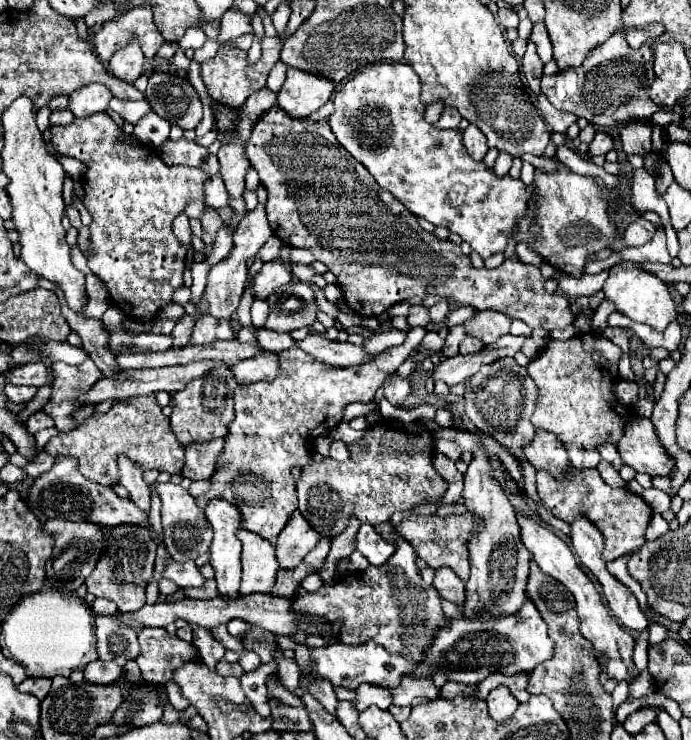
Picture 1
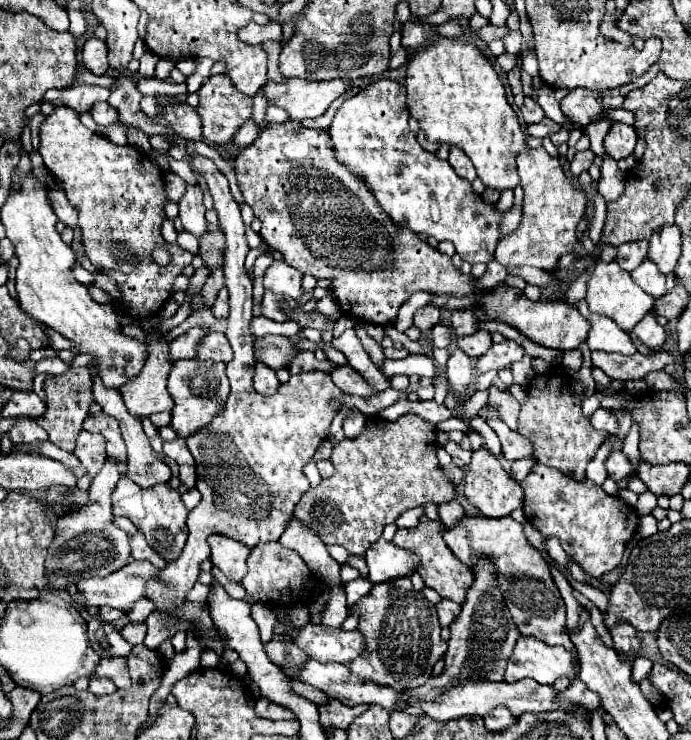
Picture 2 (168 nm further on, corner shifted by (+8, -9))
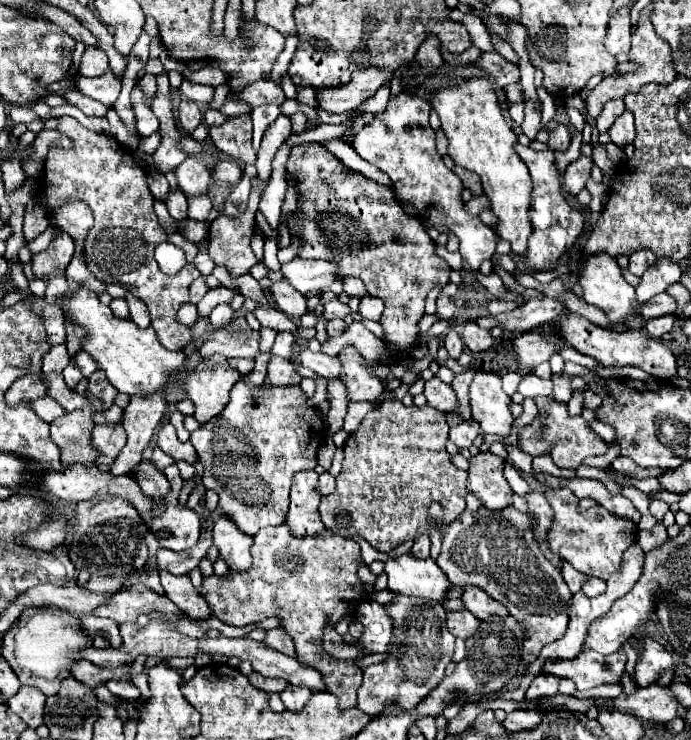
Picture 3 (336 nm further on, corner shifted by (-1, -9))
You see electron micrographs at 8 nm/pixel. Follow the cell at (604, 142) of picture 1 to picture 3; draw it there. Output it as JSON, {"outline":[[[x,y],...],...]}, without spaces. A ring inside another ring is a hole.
{"outline":[[[580,156],[578,160],[574,160],[574,162],[566,168],[566,172],[564,172],[564,176],[562,176],[562,184],[564,184],[566,192],[570,192],[570,194],[576,196],[576,194],[586,186],[586,182],[588,182],[588,178],[590,178],[592,166],[594,166],[594,160],[592,160],[590,156]]]}

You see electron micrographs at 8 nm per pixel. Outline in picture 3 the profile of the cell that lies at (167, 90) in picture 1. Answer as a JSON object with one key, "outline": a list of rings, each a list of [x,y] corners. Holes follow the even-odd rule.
{"outline":[[[180,104],[178,106],[178,122],[186,132],[192,132],[202,122],[202,108],[196,104]]]}

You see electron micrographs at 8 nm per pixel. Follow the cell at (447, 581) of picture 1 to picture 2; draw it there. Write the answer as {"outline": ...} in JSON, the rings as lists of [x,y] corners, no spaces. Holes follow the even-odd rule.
{"outline":[[[441,600],[437,606],[437,614],[439,614],[441,626],[451,626],[451,622],[461,614],[461,606],[451,600]]]}

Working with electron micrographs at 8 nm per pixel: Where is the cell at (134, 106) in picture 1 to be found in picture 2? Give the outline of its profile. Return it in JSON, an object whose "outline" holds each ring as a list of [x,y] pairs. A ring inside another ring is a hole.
{"outline":[[[95,102],[89,110],[89,114],[93,116],[93,120],[101,126],[111,126],[117,122],[117,112],[113,110],[113,106],[109,106],[107,102]]]}

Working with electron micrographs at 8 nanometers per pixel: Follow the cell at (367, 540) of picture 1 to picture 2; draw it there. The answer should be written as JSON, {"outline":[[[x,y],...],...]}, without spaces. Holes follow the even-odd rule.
{"outline":[[[379,538],[365,552],[365,560],[369,566],[369,580],[373,584],[389,582],[405,576],[411,578],[411,574],[417,572],[417,566],[419,566],[417,554],[411,554],[409,550],[393,546],[393,542],[387,542],[385,538]]]}

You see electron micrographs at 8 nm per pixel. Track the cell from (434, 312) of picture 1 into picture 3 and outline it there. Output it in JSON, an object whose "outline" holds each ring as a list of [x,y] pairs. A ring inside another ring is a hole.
{"outline":[[[450,330],[450,332],[444,336],[444,348],[448,350],[450,358],[454,358],[454,360],[464,352],[464,342],[460,340],[460,336],[458,336],[456,330]]]}

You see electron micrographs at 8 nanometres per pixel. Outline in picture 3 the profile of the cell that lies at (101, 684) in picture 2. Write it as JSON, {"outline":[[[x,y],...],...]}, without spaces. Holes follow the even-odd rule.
{"outline":[[[108,680],[106,682],[106,688],[114,694],[114,696],[118,696],[118,698],[122,698],[122,700],[138,700],[140,698],[140,690],[130,682],[130,680]]]}

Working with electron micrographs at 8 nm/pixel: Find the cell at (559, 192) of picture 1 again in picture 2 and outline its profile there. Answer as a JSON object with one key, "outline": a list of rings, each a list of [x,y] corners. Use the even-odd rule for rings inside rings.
{"outline":[[[543,148],[521,150],[517,154],[517,170],[523,188],[523,220],[515,232],[499,240],[495,260],[503,266],[533,266],[551,272],[557,268],[559,256],[571,252],[577,242],[575,230],[585,214],[587,198],[563,174],[559,160]]]}

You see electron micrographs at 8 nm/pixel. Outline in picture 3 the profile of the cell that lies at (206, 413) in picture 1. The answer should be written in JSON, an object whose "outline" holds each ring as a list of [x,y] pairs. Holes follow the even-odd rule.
{"outline":[[[214,356],[202,360],[194,370],[182,378],[182,390],[194,404],[194,418],[206,424],[218,416],[230,400],[230,390],[238,382],[240,374],[228,366],[226,358]]]}

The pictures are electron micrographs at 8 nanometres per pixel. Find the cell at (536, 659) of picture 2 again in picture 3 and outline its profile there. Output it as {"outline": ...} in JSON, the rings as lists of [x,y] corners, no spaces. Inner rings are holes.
{"outline":[[[586,650],[570,660],[544,662],[542,674],[570,678],[570,680],[574,680],[578,690],[590,690],[600,684],[620,682],[624,664],[626,664],[626,656],[618,656],[618,654],[602,656],[594,650]]]}

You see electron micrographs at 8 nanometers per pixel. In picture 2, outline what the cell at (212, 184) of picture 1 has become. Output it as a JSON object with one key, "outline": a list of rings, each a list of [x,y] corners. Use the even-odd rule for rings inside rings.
{"outline":[[[167,174],[165,176],[165,194],[171,202],[179,202],[181,196],[185,194],[185,180],[179,178],[177,174]]]}

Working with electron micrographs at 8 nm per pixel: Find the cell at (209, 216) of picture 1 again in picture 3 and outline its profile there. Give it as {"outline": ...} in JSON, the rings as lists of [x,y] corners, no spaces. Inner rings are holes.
{"outline":[[[188,156],[176,170],[176,182],[186,196],[200,196],[208,188],[210,168],[200,158]]]}

